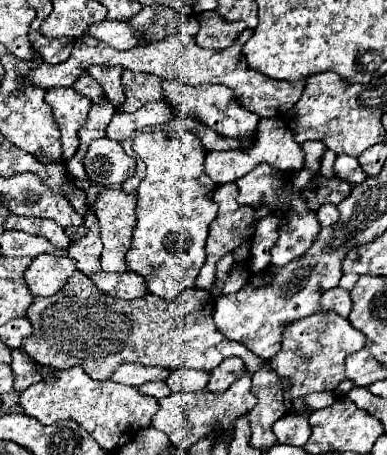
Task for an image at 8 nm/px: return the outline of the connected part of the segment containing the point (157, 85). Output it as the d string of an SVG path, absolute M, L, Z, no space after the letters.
M123 71L123 89L125 89L125 103L119 107L119 111L123 113L133 113L139 107L143 107L149 101L161 101L163 97L163 89L161 89L161 81L155 75L147 75L147 73L133 73L133 71Z

